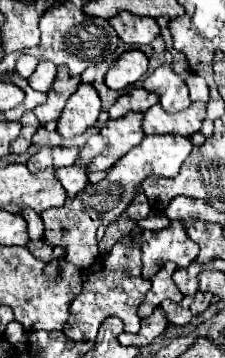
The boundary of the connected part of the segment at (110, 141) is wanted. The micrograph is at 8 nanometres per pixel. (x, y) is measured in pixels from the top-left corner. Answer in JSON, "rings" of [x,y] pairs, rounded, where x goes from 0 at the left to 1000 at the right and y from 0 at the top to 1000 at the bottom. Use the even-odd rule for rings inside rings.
{"rings":[[[569,313],[542,330],[480,335],[471,352],[444,358],[444,374],[471,391],[471,419],[391,464],[400,480],[489,475],[560,425],[631,397],[631,318]]]}

